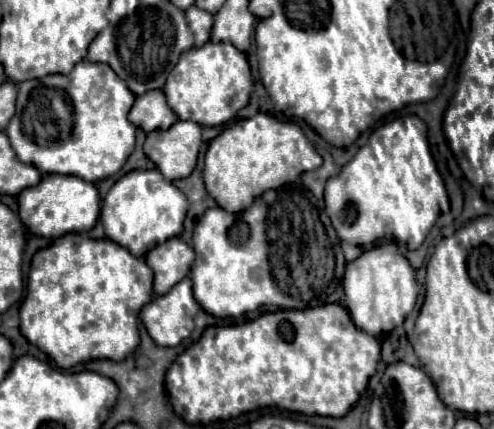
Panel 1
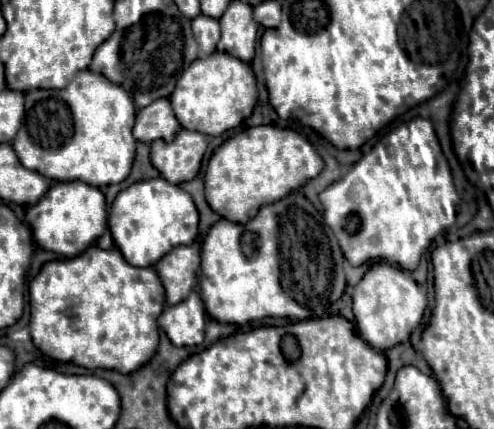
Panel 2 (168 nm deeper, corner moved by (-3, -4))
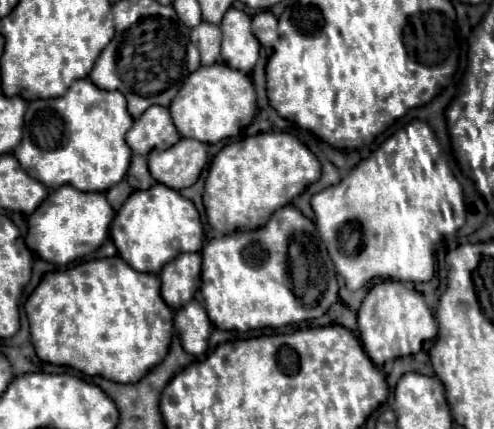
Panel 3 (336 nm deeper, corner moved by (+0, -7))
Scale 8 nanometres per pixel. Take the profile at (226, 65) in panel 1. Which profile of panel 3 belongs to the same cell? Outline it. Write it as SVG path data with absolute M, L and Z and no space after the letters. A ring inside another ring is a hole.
M215 62L213 66L201 66L189 74L173 98L169 112L181 136L215 144L219 140L239 136L239 132L251 124L255 108L257 102L251 78L235 68L229 68L225 62Z

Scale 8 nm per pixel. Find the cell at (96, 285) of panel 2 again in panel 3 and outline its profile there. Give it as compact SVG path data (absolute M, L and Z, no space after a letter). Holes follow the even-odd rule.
M119 256L87 260L67 270L43 274L25 302L25 312L35 352L43 362L71 366L83 374L99 374L113 382L139 382L165 358L171 342L173 310L161 300L161 280L155 274L141 274L129 268Z

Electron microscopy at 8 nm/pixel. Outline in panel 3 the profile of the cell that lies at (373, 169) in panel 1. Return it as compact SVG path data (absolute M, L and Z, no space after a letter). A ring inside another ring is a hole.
M414 120L391 135L367 160L361 160L339 184L315 194L311 198L311 206L317 218L317 230L321 232L329 256L337 272L345 278L349 290L365 286L365 282L371 278L413 282L429 280L433 276L433 248L454 235L466 220L462 187L455 180L447 160L441 156L441 148L433 130L421 120Z

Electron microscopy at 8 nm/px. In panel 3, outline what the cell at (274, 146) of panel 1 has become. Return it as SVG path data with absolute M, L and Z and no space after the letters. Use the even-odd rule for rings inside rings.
M259 132L239 142L227 144L211 162L205 180L203 206L207 220L217 234L257 228L281 206L289 204L311 182L321 176L315 154L287 132Z

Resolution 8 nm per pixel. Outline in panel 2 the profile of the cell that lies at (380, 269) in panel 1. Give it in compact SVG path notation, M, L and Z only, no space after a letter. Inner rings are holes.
M376 263L354 287L352 299L358 333L376 351L386 351L398 343L404 343L410 333L420 325L428 307L426 291L410 277L410 273L388 263Z

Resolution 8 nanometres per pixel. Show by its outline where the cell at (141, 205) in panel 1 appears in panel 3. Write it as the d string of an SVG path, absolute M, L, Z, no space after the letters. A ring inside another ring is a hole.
M155 184L147 190L135 190L111 224L111 238L119 256L137 272L159 274L159 270L181 252L199 252L203 244L203 228L199 212L191 200L183 198L177 190Z

